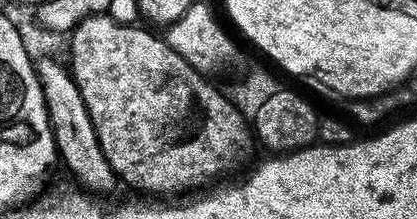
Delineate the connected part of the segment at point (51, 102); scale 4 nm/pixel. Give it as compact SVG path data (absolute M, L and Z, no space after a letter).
M46 56L36 64L38 81L44 94L44 102L48 110L48 122L54 135L54 144L58 148L61 163L66 163L68 171L74 175L79 189L90 194L110 192L116 185L116 177L108 158L104 158L104 150L100 150L100 138L96 138L96 126L92 126L92 118L88 114L88 106L84 106L84 94L80 94L80 86L76 86L74 77L65 63Z

